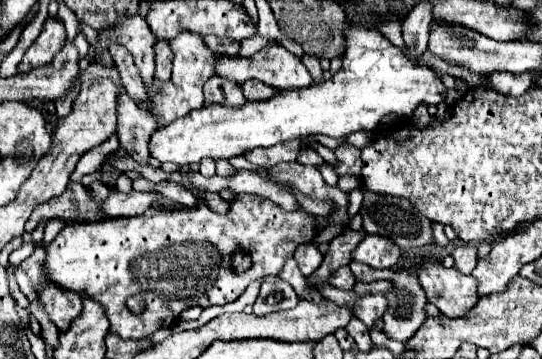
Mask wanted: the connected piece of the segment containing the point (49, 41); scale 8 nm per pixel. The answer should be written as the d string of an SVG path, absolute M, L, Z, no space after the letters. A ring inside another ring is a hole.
M48 17L42 25L40 35L24 53L20 67L18 67L20 73L26 73L34 67L40 67L40 65L46 65L48 61L52 61L54 55L64 47L64 43L66 43L66 27L64 27L62 19Z

